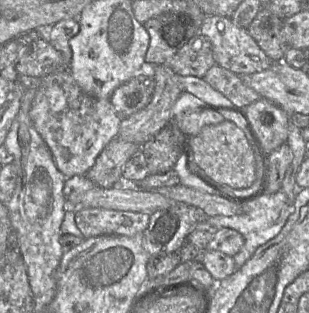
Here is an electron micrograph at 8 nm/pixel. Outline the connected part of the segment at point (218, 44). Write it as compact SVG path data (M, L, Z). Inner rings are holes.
M205 16L198 33L210 40L216 64L238 75L261 72L273 64L273 61L249 34L247 28L237 26L230 17Z

